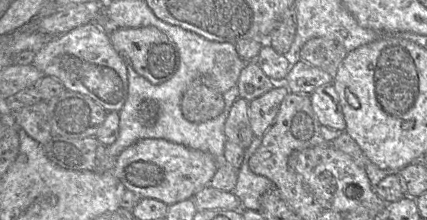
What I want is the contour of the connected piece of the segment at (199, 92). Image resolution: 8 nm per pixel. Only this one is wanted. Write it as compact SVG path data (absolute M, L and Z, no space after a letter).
M207 74L192 80L181 100L182 114L192 122L205 122L214 119L222 113L224 107L224 95Z

